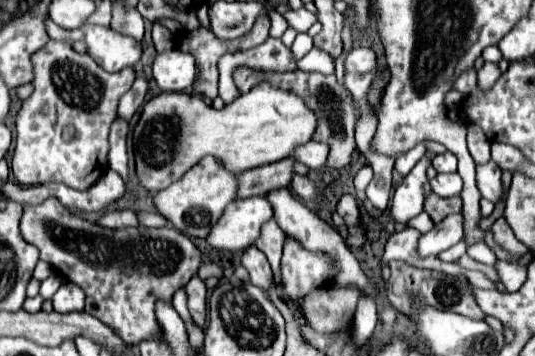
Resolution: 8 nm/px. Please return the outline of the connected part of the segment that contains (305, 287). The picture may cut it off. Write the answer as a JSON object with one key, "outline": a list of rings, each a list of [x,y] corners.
{"outline":[[[287,238],[287,246],[283,248],[283,284],[285,292],[293,298],[331,284],[331,262],[323,254],[311,254],[299,242]]]}

